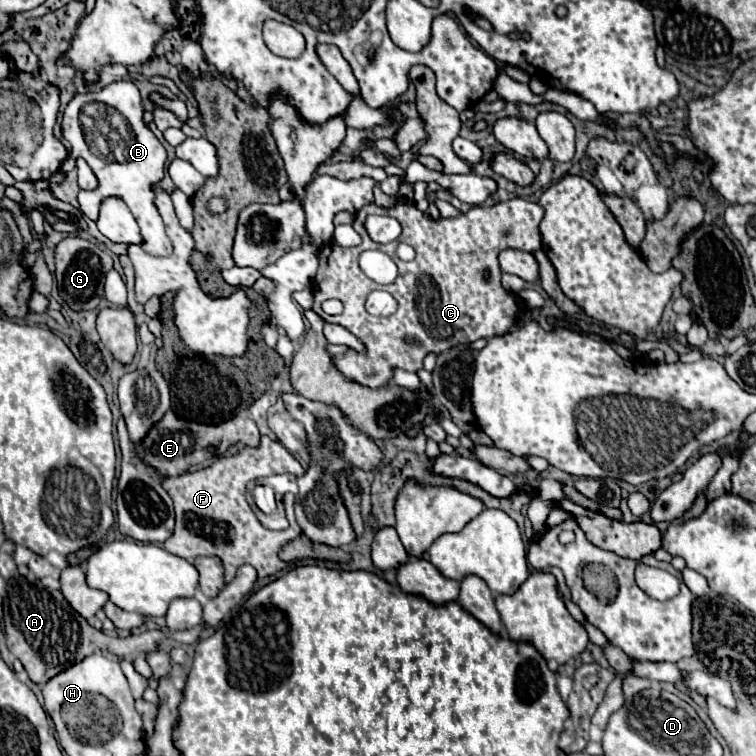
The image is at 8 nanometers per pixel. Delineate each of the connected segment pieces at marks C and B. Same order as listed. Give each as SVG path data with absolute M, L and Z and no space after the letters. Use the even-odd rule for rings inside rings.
M516 197L516 199L510 199L510 201L504 201L504 203L496 203L494 207L474 207L470 209L468 213L462 213L460 217L456 219L440 219L440 221L434 221L434 219L428 219L422 211L416 209L416 205L408 203L408 201L402 201L398 199L398 203L394 207L378 207L378 205L366 205L364 209L360 209L356 213L356 219L352 223L352 227L358 231L358 235L362 237L362 245L354 247L354 249L344 249L336 243L328 243L320 249L320 261L318 261L318 271L316 271L316 281L314 281L314 305L312 309L328 323L338 323L342 327L346 327L348 331L352 331L368 349L368 355L358 355L354 351L350 351L348 355L344 357L336 357L334 359L334 365L346 375L346 379L350 381L358 381L362 385L368 385L368 387L382 387L390 381L392 377L392 367L402 367L406 371L412 371L416 373L418 369L422 369L422 359L426 353L442 353L446 349L452 349L456 345L462 345L462 343L472 343L480 337L492 337L492 335L504 335L516 321L518 317L522 315L522 303L516 295L508 293L502 289L500 285L500 267L498 267L498 253L502 249L522 249L522 251L536 251L542 247L540 243L540 237L538 237L538 225L542 221L542 215L544 215L544 209L534 203L534 201L526 201L522 197ZM370 213L380 213L380 215L390 215L390 217L396 217L402 225L402 235L398 241L392 241L392 243L386 243L386 245L380 245L380 243L374 243L368 235L366 235L366 229L364 229L364 219L366 215ZM400 243L408 243L410 247L414 247L416 251L416 257L412 261L400 261L398 255L396 255L396 247ZM364 249L380 249L384 253L388 253L396 265L398 265L398 277L392 285L378 285L374 283L372 279L368 279L360 265L358 265L358 253L362 253ZM484 271L488 271L488 279L484 279ZM374 289L384 289L388 293L394 295L394 299L398 301L398 311L392 315L392 317L374 317L370 315L366 309L364 309L364 301L366 301L366 295ZM330 297L336 297L344 303L344 311L336 317L328 315L322 311L322 301L324 299L330 299ZM404 337L414 337L414 345L410 343L404 343Z
M116 81L106 85L104 89L92 93L76 95L64 109L62 119L62 135L72 145L72 155L86 159L90 169L98 179L98 187L92 191L80 191L78 201L80 209L88 219L98 219L100 201L110 195L118 195L124 199L128 209L132 211L148 253L168 255L172 253L172 241L164 231L164 223L154 207L154 195L150 185L158 183L164 177L166 151L156 139L156 135L146 127L142 119L142 103L140 93L132 81Z

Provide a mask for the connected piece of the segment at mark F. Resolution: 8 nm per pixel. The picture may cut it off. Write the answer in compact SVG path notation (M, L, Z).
M262 437L258 447L244 447L236 455L218 457L206 469L164 479L164 489L170 493L176 511L176 529L174 535L166 539L164 549L184 559L194 559L198 555L218 557L224 565L226 583L234 579L236 569L244 563L250 563L260 579L286 569L286 563L278 557L278 551L284 543L298 537L302 529L288 527L284 531L270 531L262 527L244 497L248 481L274 473L302 475L304 467L288 453L280 441Z

